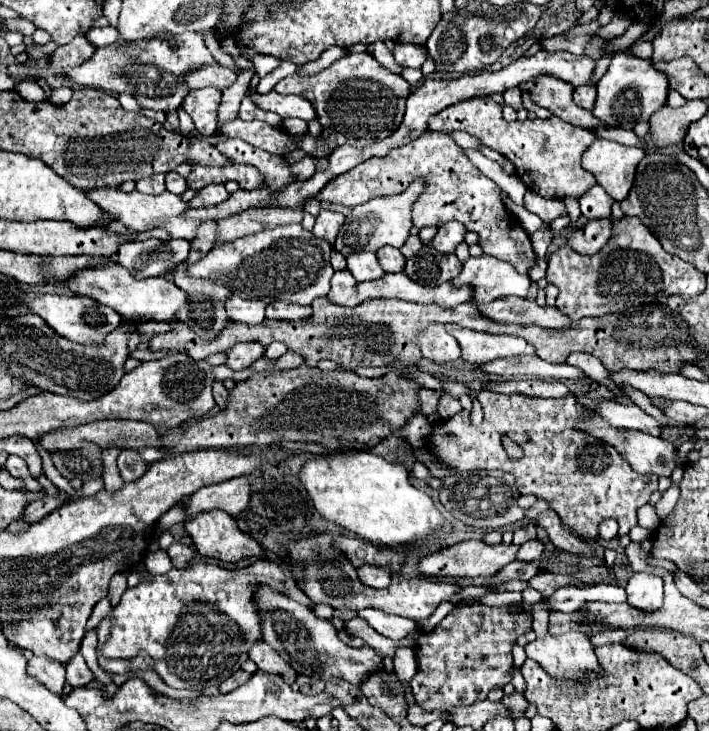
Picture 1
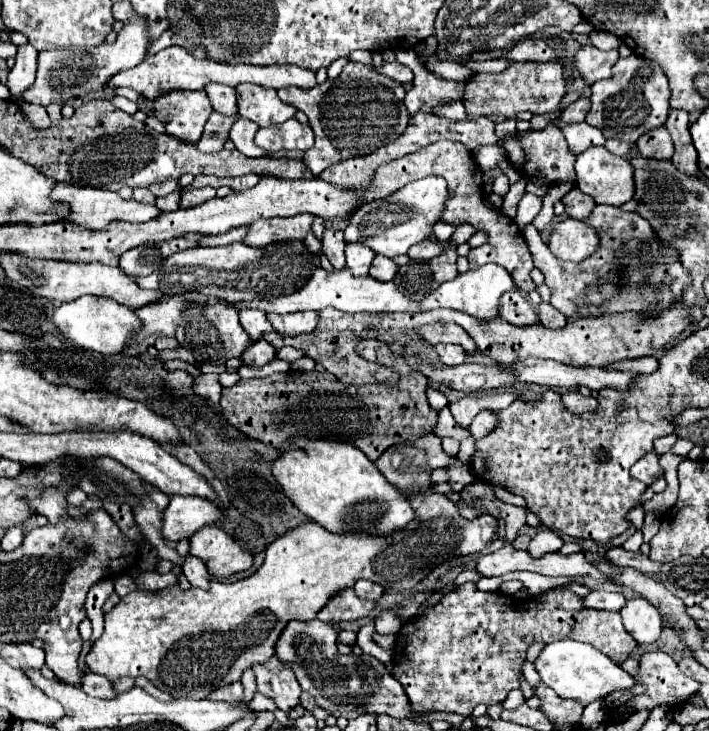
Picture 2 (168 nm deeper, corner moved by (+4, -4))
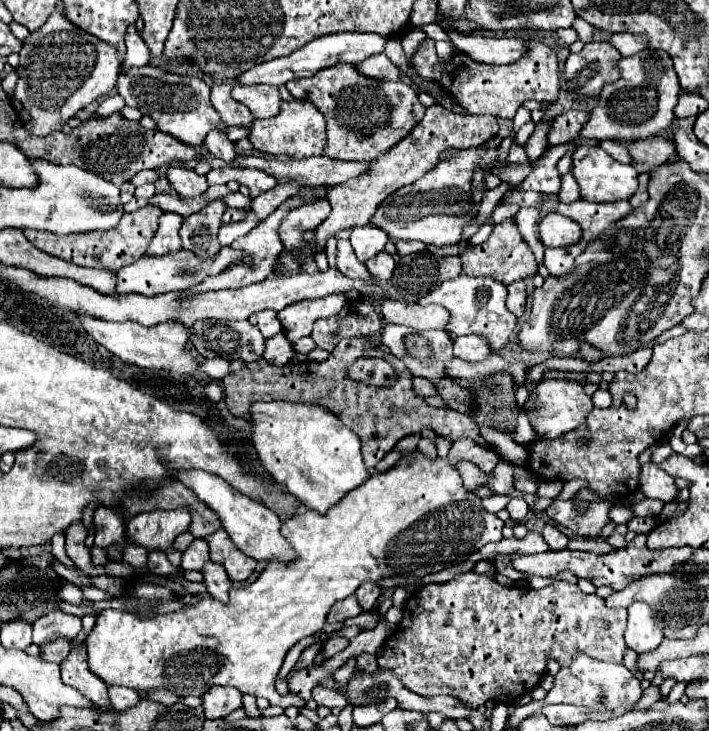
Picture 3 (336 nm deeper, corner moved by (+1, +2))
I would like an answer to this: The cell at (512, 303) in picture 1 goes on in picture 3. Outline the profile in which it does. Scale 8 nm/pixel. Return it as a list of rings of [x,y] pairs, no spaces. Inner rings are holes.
[[[515,281],[509,287],[509,295],[507,295],[507,309],[515,315],[521,317],[525,311],[525,301],[527,301],[527,293],[525,293],[525,283],[523,281]]]

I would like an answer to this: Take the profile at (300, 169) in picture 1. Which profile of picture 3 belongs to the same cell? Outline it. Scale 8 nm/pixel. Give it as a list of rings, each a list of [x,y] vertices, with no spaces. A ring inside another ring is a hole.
[[[335,65],[321,69],[309,79],[289,81],[289,93],[295,99],[311,101],[327,119],[325,155],[343,161],[373,161],[385,155],[397,141],[411,133],[413,125],[425,115],[417,91],[403,81],[375,81],[357,73],[353,65]]]

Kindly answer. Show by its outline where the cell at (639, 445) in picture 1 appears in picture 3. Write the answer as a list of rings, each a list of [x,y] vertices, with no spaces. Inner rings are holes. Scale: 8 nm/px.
[[[651,461],[641,467],[639,491],[647,499],[657,499],[657,501],[663,501],[663,503],[673,503],[679,497],[679,489],[675,485],[675,479]]]

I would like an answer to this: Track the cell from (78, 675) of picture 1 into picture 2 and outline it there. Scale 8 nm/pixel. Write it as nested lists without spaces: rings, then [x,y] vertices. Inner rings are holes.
[[[84,673],[82,681],[80,681],[80,689],[84,693],[88,693],[90,697],[102,697],[102,699],[114,697],[114,689],[112,689],[110,679],[96,675],[96,673]]]

